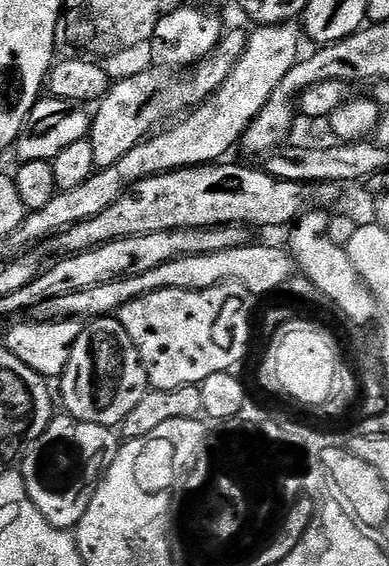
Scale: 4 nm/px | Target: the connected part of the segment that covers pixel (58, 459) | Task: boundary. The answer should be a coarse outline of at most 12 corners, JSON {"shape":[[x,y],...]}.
{"shape":[[61,414],[27,443],[26,492],[73,530],[116,458],[113,428]]}

